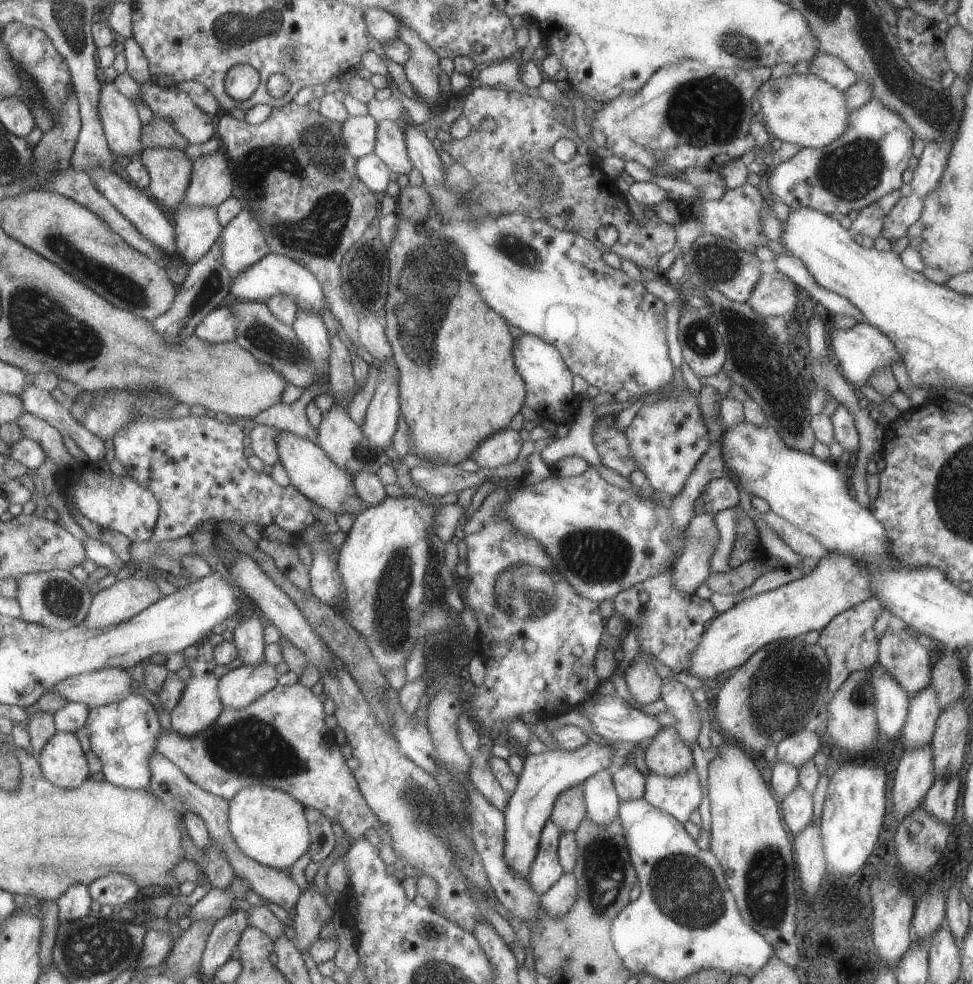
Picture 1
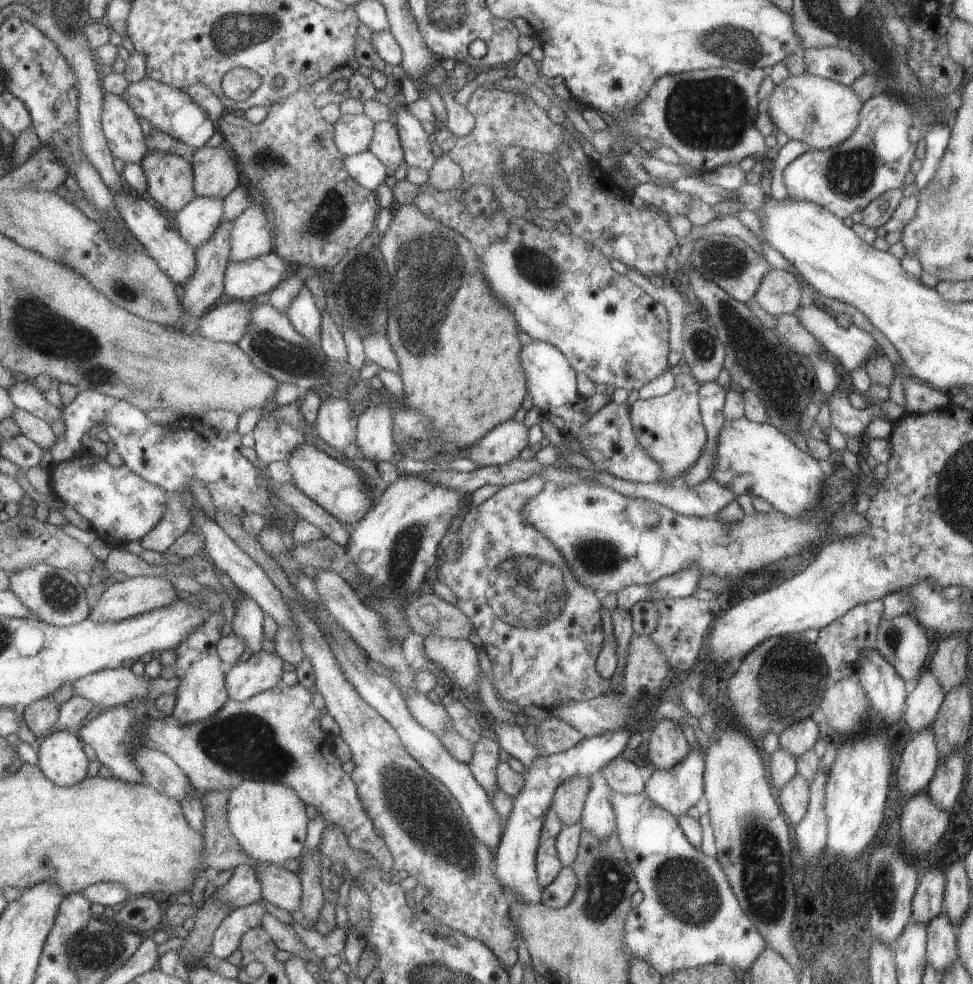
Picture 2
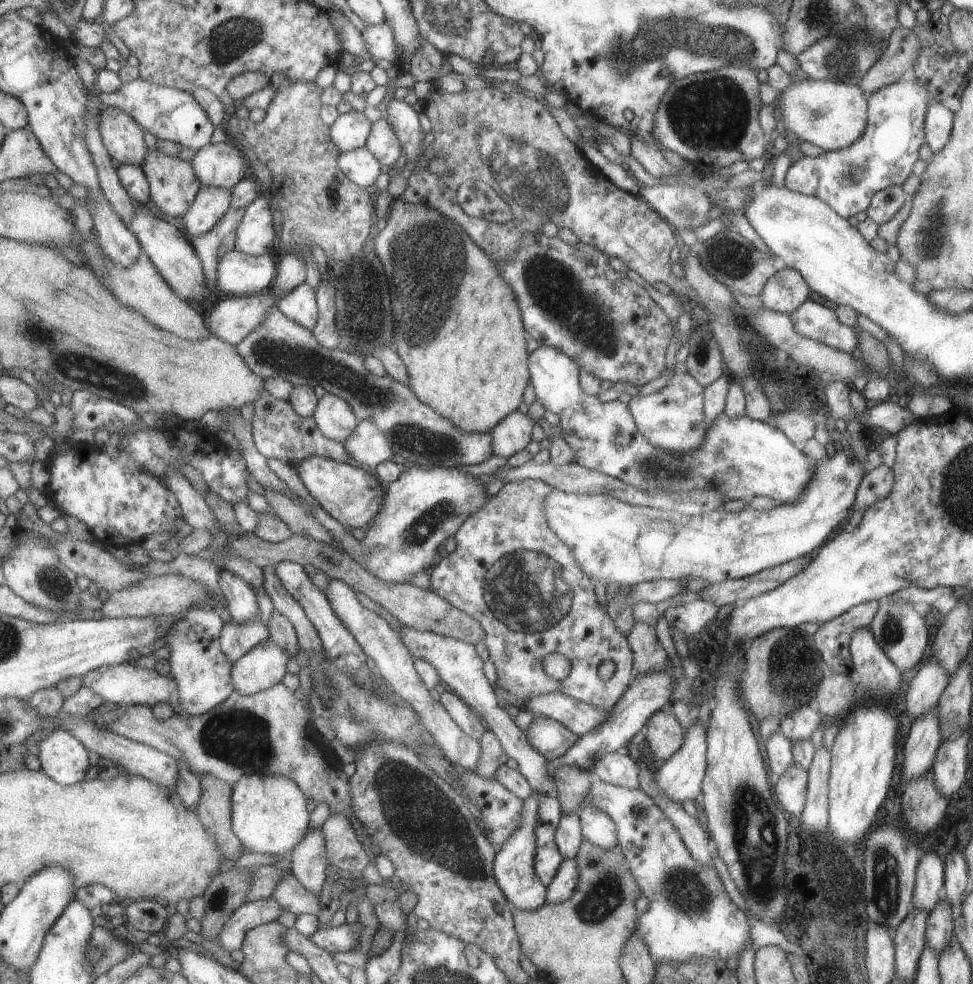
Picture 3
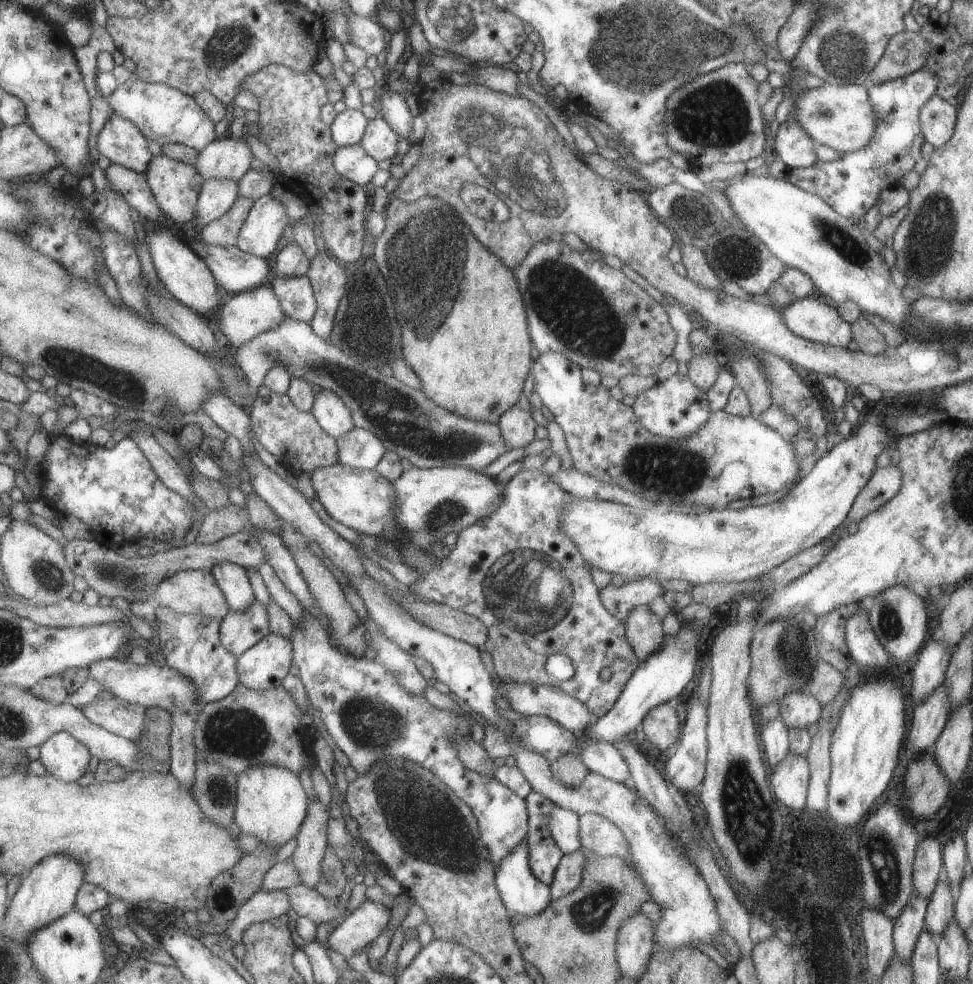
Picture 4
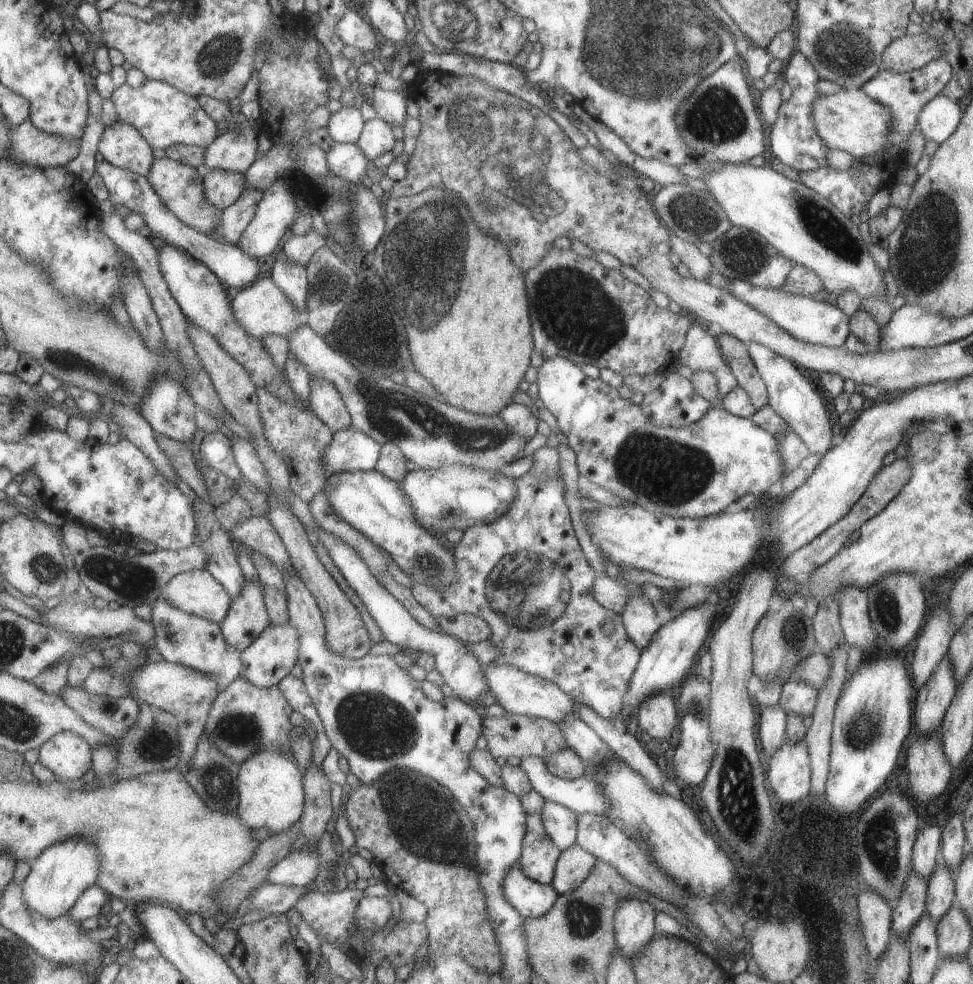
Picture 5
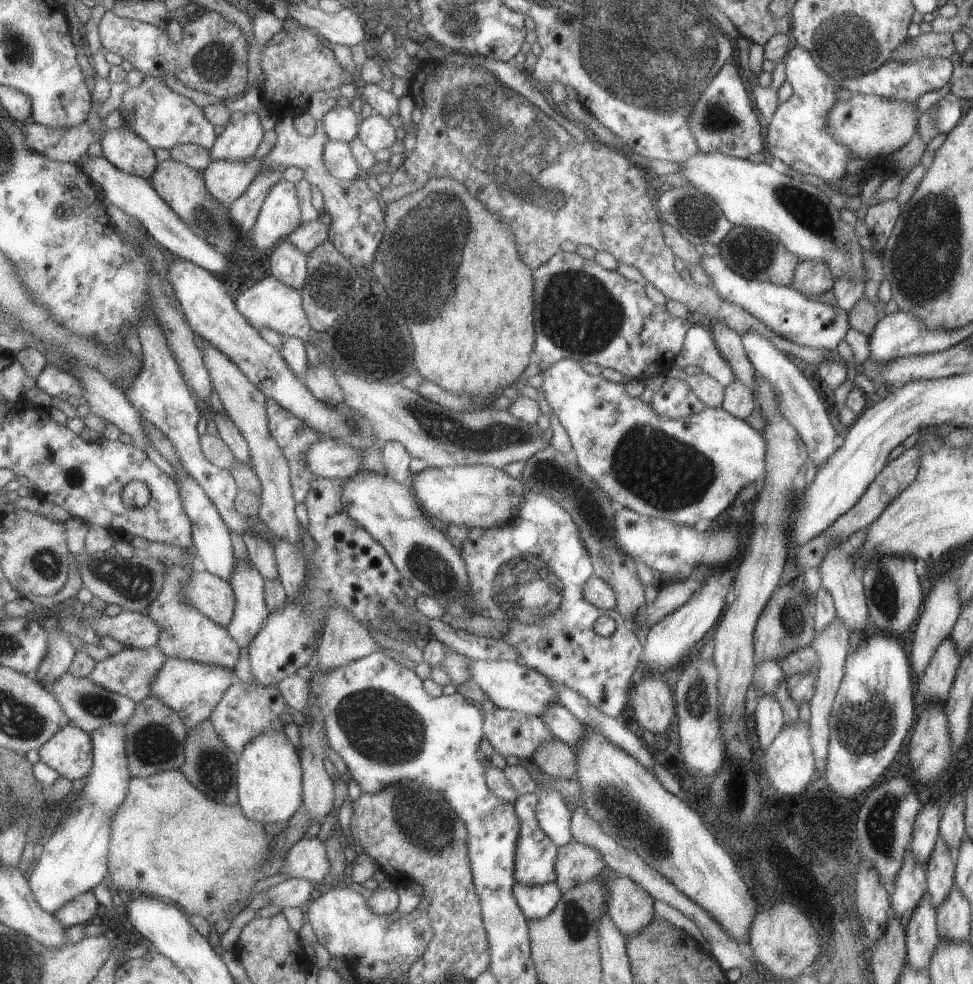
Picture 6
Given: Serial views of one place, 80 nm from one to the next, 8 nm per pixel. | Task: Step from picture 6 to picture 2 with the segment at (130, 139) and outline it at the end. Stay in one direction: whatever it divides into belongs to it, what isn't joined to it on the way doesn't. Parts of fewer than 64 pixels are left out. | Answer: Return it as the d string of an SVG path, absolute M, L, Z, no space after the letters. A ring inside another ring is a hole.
M106 92L102 116L104 131L116 158L140 163L149 152L148 138L138 114L121 95Z

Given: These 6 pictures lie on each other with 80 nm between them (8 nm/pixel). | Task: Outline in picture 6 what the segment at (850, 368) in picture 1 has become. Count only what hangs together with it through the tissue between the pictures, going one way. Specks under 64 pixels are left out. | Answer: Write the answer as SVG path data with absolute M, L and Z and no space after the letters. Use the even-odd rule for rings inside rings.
M699 250L698 264L704 274L709 277L709 284L719 298L731 304L740 306L750 315L759 319L777 336L802 347L835 351L837 342L843 339L848 323L847 313L837 306L823 304L819 301L808 300L797 289L785 285L748 279L734 273L719 256L709 256Z

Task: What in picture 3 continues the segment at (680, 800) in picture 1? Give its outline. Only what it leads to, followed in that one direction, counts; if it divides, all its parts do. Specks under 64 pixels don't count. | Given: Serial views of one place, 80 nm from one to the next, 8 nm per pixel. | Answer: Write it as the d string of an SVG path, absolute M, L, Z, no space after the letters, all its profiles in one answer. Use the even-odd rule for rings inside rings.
M693 720L693 724L684 731L681 746L663 761L654 774L657 786L671 799L680 804L680 800L701 798L701 783L706 769L706 730L707 722Z

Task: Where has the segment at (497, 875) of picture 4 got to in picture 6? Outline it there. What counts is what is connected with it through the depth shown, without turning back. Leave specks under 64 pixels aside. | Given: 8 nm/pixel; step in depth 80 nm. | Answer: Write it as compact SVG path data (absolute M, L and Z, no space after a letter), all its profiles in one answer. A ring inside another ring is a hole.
M514 882L512 891L516 903L526 919L540 919L547 916L562 893L555 883L530 887Z

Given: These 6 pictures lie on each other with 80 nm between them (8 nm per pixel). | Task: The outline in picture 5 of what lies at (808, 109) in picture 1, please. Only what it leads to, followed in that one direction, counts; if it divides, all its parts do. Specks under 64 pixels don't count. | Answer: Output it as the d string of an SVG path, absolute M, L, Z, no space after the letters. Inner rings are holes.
M859 88L843 89L833 95L819 94L811 105L810 118L818 137L829 149L844 150L854 159L881 153L890 147L888 134L892 128L892 114L880 102L869 98Z

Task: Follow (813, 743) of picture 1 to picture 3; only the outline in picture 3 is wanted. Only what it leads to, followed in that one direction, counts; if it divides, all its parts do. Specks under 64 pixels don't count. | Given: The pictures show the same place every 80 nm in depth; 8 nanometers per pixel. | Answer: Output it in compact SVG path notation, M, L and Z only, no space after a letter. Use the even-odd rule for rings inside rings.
M814 702L803 703L780 718L779 730L790 742L809 739L820 723L821 714Z

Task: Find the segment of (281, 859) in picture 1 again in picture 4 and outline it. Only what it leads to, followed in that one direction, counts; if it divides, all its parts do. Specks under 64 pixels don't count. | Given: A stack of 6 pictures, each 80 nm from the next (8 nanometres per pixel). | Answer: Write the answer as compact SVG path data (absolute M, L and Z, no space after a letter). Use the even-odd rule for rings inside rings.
M273 763L251 767L238 776L237 796L235 824L239 825L243 833L256 836L262 843L277 843L281 846L287 844L293 836L297 838L308 808L307 796L301 788L301 778L298 773Z

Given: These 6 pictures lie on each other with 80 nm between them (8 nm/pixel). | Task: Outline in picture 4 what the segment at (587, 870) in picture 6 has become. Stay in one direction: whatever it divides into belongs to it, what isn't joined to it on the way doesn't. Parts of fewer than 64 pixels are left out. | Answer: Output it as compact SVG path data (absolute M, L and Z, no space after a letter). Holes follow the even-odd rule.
M575 849L564 854L557 863L552 881L549 884L552 900L569 894L581 882L584 869L584 852Z

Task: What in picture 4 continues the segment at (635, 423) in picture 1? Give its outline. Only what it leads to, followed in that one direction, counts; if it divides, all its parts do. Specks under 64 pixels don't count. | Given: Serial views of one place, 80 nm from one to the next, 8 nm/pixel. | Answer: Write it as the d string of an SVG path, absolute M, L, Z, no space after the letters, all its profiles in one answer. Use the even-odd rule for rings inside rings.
M679 373L641 391L631 408L641 426L666 439L680 439L694 433L707 420L711 411L705 393L690 381L688 375Z

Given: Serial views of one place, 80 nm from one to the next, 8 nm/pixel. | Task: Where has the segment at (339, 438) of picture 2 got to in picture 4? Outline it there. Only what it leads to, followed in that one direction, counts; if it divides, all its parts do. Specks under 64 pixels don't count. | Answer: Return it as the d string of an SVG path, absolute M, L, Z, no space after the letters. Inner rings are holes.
M320 389L314 394L310 412L334 439L355 428L349 409L333 391Z

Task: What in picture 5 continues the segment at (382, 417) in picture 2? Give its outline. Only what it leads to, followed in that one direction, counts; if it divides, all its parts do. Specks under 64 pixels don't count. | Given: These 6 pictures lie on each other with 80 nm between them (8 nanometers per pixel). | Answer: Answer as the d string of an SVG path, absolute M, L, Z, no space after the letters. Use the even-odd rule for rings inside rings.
M351 427L335 431L328 445L321 453L321 466L324 473L366 471L374 468L379 456L380 446L365 436L360 430Z

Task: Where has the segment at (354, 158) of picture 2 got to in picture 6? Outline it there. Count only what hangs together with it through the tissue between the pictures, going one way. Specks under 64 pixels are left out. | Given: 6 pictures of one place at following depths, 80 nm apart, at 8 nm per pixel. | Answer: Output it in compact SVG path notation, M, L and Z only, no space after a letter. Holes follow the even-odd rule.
M328 139L322 145L320 156L326 171L337 180L348 181L361 175L347 143Z

